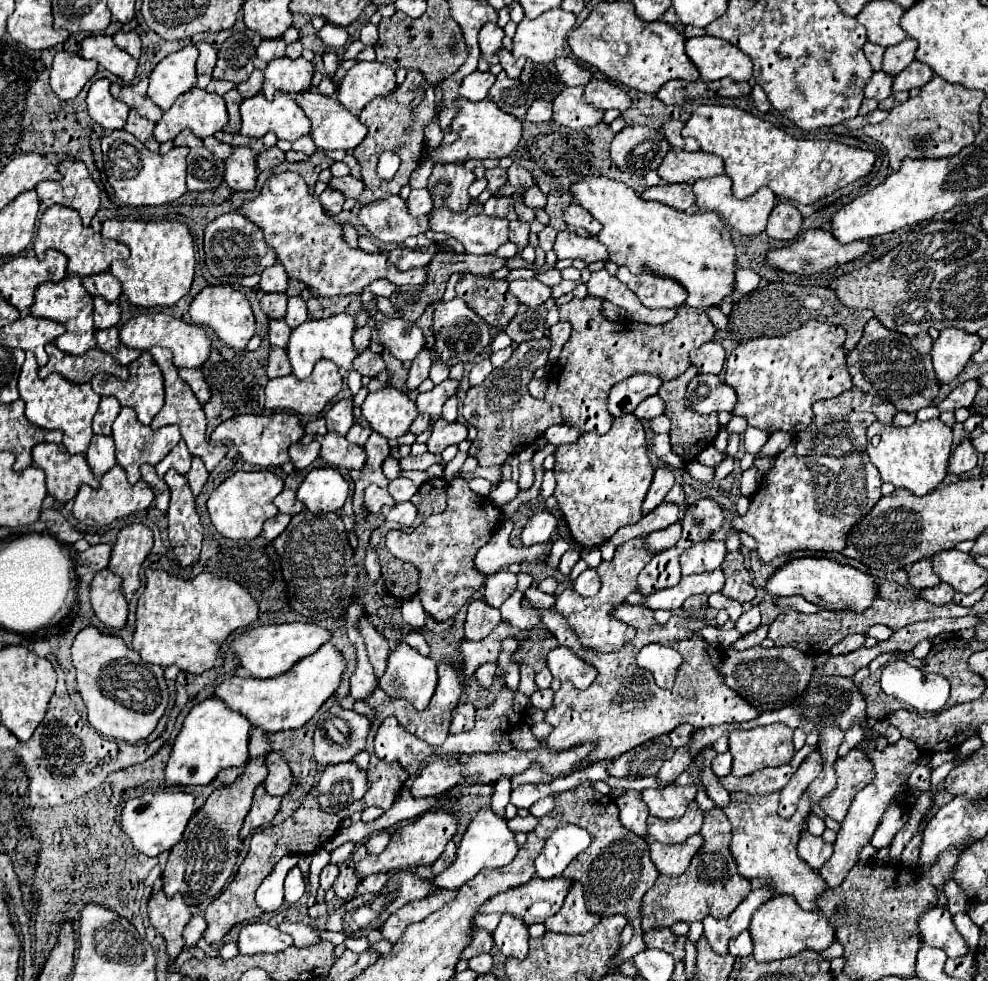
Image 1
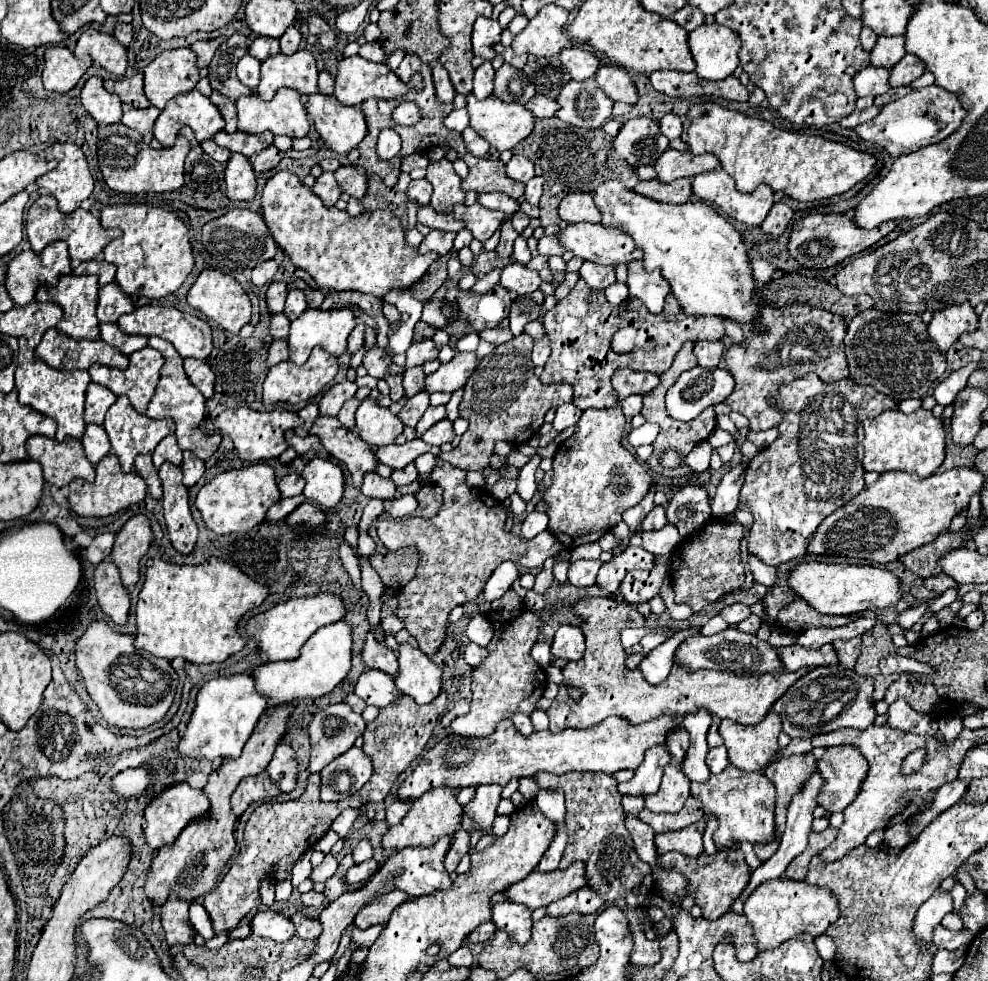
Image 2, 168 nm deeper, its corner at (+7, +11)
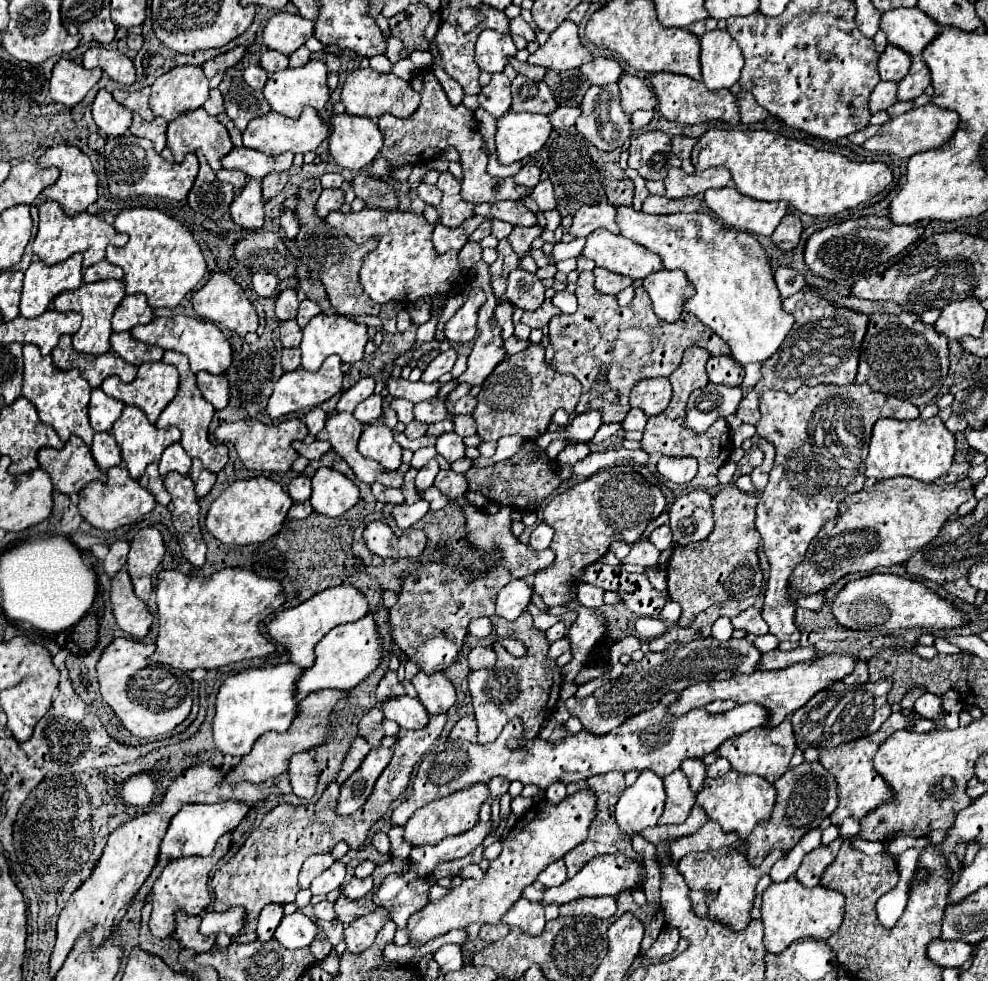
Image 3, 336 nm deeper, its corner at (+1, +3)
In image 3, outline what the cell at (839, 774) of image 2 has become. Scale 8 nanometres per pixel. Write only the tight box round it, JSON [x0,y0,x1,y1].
[819,712,911,826]

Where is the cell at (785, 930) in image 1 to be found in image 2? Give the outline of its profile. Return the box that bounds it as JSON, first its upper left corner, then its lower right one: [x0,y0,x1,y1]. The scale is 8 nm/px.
[745,878,839,950]

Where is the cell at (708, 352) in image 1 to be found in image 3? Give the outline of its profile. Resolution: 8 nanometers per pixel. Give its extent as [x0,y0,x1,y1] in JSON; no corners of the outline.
[707,356,743,386]

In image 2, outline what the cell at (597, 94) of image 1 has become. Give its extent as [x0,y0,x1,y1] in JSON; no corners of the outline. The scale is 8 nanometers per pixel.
[595,66,639,104]

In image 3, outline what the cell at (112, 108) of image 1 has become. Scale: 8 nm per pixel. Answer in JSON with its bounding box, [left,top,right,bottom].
[91,88,131,136]

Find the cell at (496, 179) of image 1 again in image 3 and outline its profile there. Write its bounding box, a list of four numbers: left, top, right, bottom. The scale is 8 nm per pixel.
[379,68,527,204]

